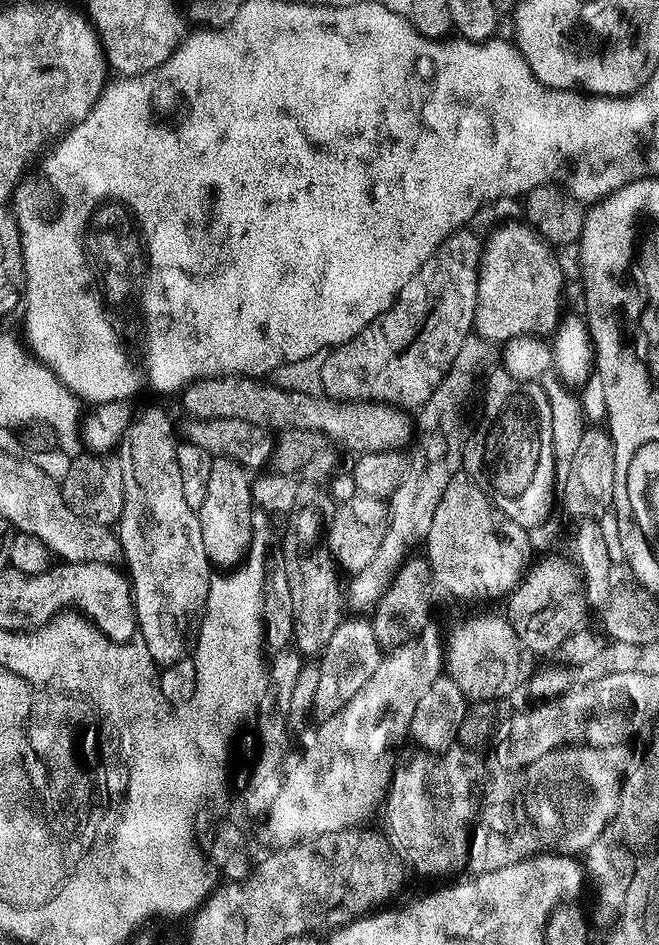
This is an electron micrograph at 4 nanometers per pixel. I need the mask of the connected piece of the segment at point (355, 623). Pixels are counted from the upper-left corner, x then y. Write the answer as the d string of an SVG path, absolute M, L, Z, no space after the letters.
M364 618L341 619L328 633L328 642L318 657L318 690L314 690L313 709L321 714L342 710L346 702L358 692L373 674L382 657L382 645L376 640L376 632Z

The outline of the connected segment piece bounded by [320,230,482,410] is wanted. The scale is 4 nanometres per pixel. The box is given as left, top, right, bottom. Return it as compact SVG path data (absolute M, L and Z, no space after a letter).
M457 230L449 234L436 252L402 286L392 305L376 320L369 324L348 343L339 345L324 357L320 386L323 395L336 400L371 400L377 404L390 404L405 410L423 405L444 373L448 371L465 337L474 328L476 319L476 291L480 273L481 237L469 230Z

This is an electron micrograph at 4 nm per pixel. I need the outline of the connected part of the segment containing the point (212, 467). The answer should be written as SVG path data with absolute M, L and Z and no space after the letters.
M215 457L208 465L206 494L198 513L204 555L211 563L213 560L218 564L221 567L219 569L228 570L243 561L254 535L254 524L250 522L252 507L249 473L230 458Z

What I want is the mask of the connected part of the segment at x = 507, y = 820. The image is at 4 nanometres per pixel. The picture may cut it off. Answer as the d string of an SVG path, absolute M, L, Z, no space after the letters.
M580 742L575 746L553 748L551 752L542 754L542 758L513 767L513 772L498 777L484 796L478 812L478 824L468 844L466 864L468 862L470 872L489 872L500 868L507 860L527 859L544 852L561 855L585 852L619 815L620 786L629 767L627 764L628 756L620 746L597 746Z

